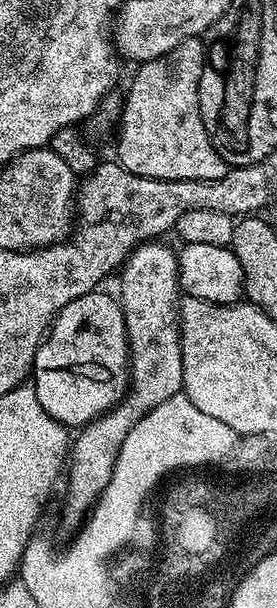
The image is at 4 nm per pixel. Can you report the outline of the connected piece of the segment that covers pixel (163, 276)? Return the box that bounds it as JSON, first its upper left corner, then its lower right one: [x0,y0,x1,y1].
[63,240,183,528]

